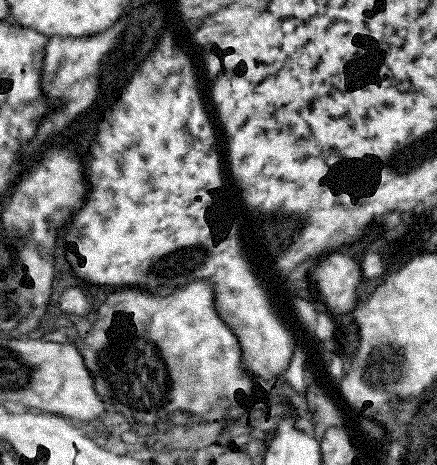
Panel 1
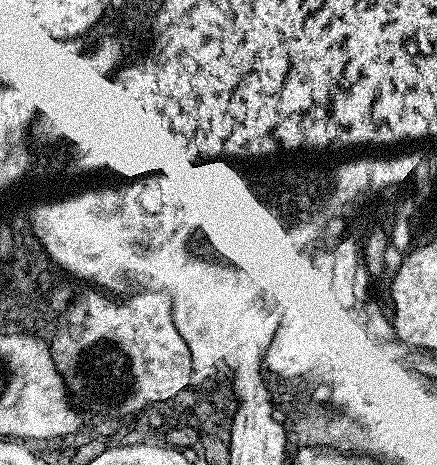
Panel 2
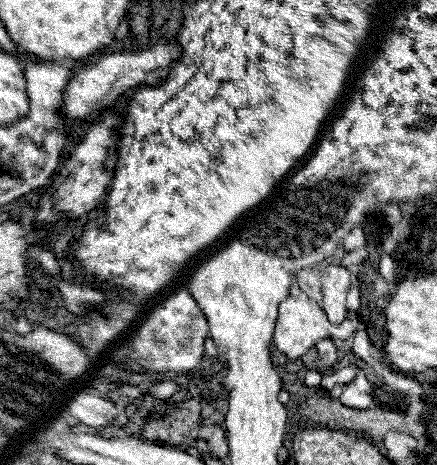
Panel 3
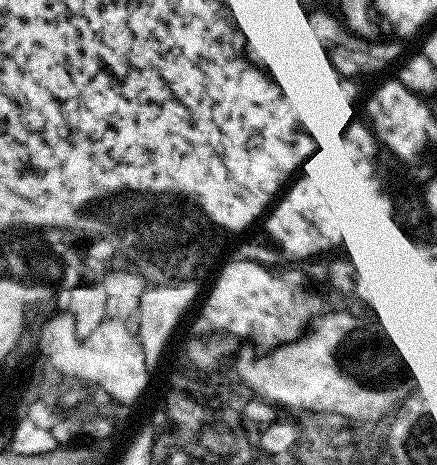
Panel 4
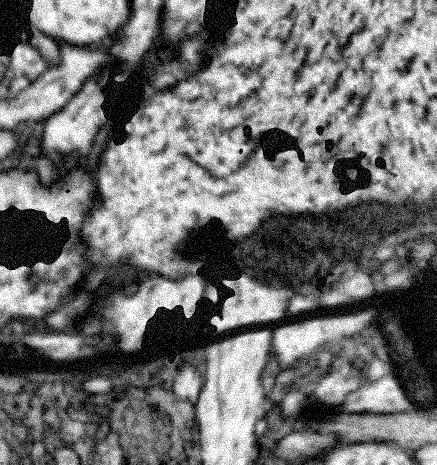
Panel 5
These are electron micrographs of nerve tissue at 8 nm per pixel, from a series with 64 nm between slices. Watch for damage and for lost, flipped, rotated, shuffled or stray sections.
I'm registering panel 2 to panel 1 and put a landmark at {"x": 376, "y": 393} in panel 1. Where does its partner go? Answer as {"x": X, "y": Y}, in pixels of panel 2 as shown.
{"x": 412, "y": 353}

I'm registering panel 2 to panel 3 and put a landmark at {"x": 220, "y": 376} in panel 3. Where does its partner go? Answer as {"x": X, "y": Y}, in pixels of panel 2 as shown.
{"x": 221, "y": 388}

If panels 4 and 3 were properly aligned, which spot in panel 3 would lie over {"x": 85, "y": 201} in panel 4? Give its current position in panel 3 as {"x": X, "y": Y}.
{"x": 373, "y": 165}

